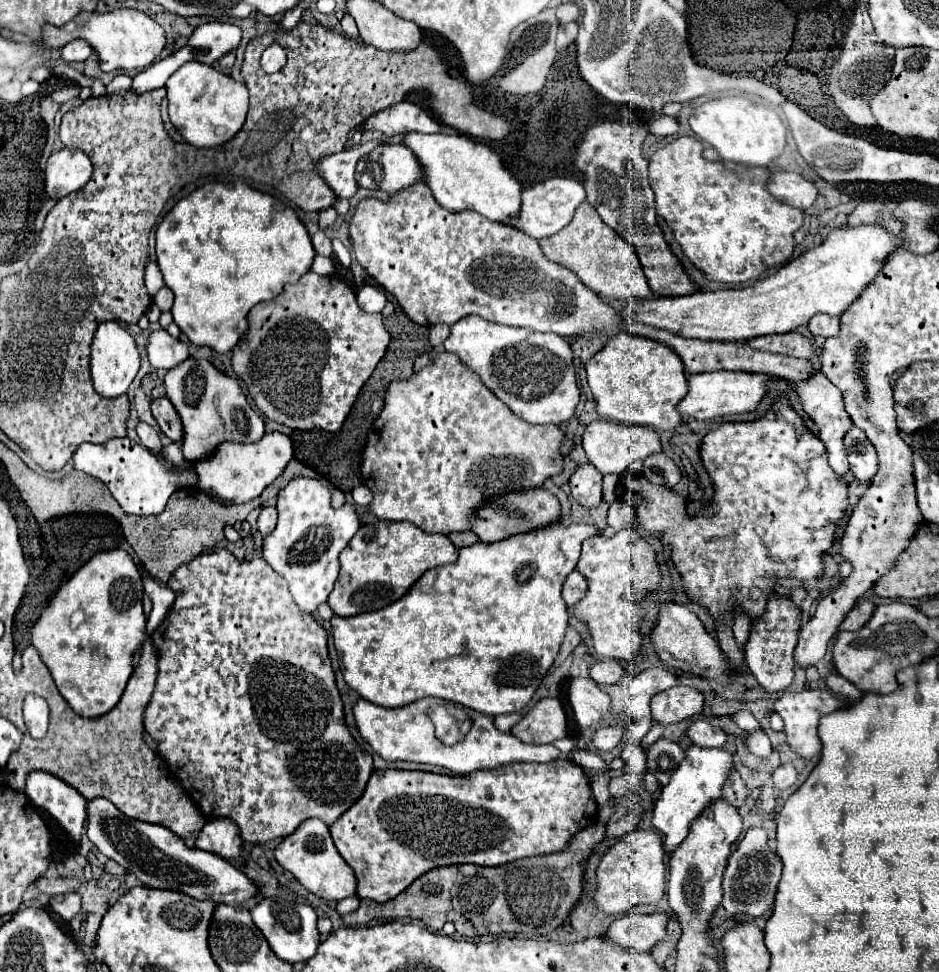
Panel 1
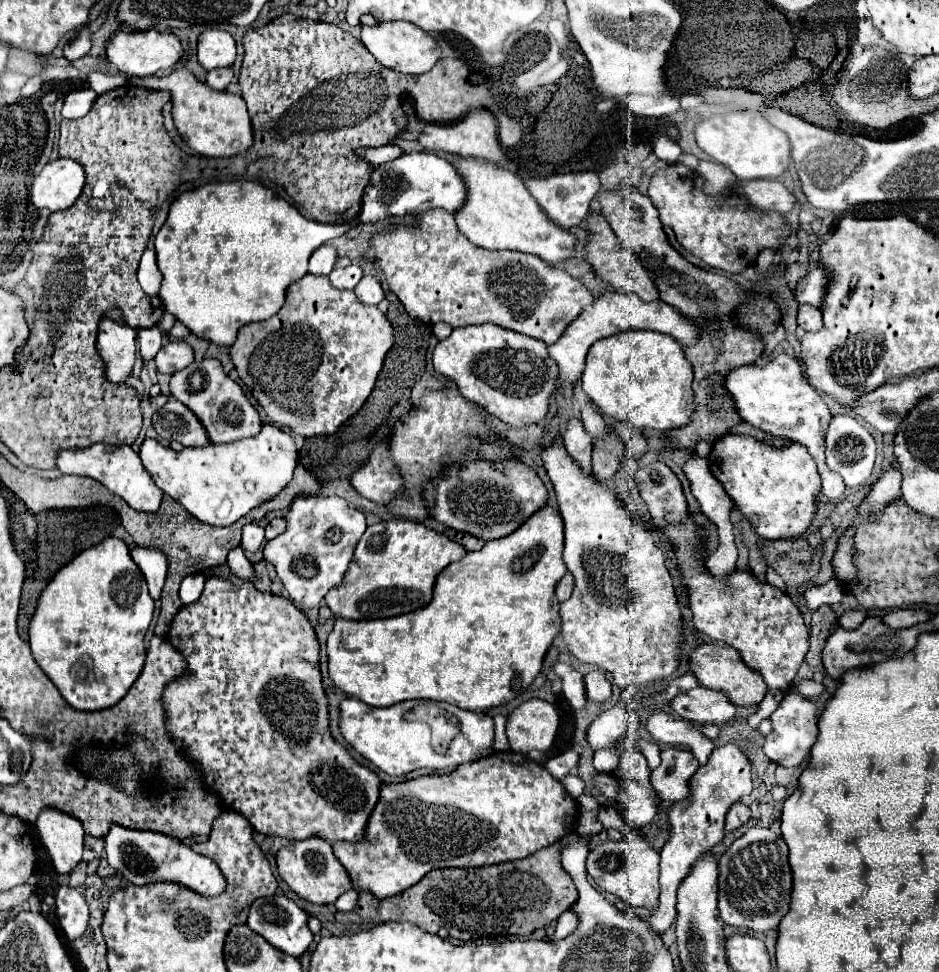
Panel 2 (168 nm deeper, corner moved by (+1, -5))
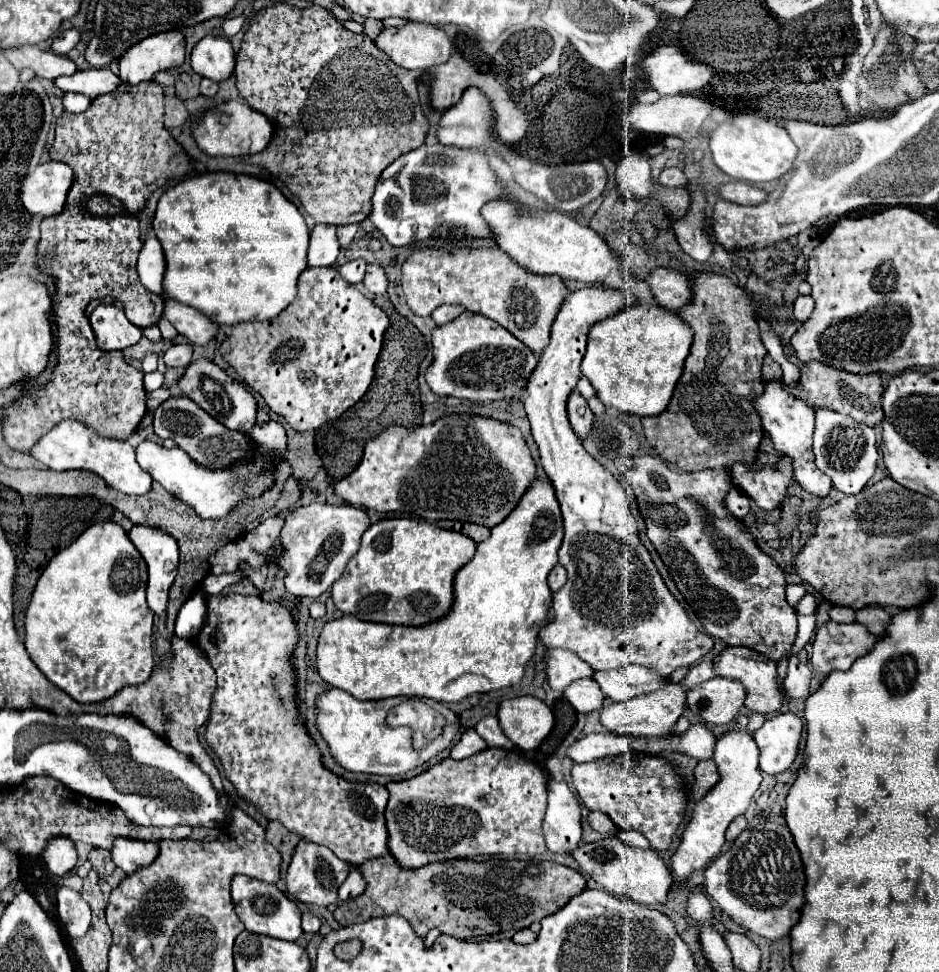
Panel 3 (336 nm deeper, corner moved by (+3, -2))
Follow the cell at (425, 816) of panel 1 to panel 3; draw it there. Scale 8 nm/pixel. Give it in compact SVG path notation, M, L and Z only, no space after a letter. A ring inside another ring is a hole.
M484 749L460 761L448 757L412 779L388 783L386 789L390 793L388 847L406 869L476 855L542 855L546 851L542 817L548 777L516 751Z

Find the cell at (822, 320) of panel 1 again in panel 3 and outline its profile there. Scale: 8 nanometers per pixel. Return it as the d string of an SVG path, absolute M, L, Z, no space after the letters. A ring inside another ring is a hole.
M802 295L796 297L796 301L794 301L794 317L796 317L800 323L804 323L806 317L810 317L812 309L814 309L812 297L802 297Z

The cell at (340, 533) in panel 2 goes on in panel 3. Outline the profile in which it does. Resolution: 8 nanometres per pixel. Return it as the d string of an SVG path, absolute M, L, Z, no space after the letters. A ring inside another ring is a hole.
M310 503L306 507L294 509L286 517L282 529L284 553L278 559L278 565L286 571L286 589L296 597L318 599L326 593L332 583L344 573L346 563L360 549L362 533L370 527L368 513L352 505L328 505L328 503Z

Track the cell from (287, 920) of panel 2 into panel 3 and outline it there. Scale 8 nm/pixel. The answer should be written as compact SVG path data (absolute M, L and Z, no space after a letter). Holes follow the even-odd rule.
M234 875L230 895L232 895L234 911L240 917L240 921L246 925L246 931L268 935L274 939L284 939L284 941L296 941L302 935L300 909L280 889L276 889L276 885L246 875Z

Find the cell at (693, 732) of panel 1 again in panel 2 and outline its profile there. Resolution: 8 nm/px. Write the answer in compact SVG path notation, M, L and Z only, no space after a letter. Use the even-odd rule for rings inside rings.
M652 712L652 716L646 722L648 734L662 742L662 744L672 744L672 746L686 746L700 764L704 764L710 756L710 752L716 748L710 738L706 738L692 722L672 718L666 712Z

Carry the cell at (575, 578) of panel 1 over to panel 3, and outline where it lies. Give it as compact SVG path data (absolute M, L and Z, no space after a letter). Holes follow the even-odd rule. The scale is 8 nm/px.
M556 565L556 567L550 571L550 575L548 575L548 587L550 587L550 591L554 593L554 591L558 591L564 583L566 583L566 569L564 569L562 565Z

